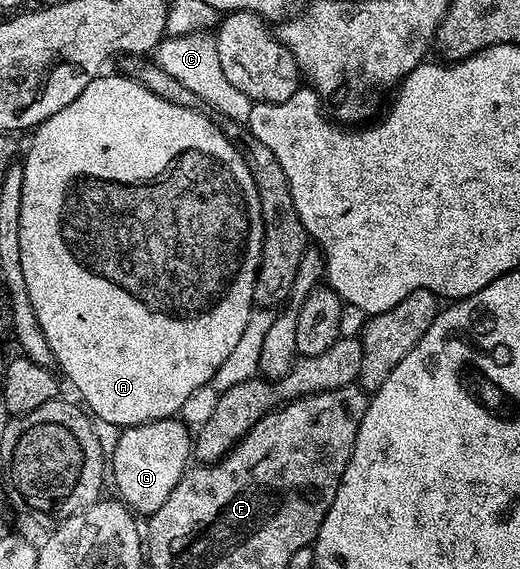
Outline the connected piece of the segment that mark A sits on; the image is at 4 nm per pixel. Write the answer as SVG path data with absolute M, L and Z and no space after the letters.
M101 75L93 79L62 111L50 115L41 125L37 125L32 137L32 150L22 158L24 167L24 178L22 179L22 223L20 224L20 238L22 239L22 275L26 275L26 291L30 291L30 303L34 307L34 315L38 315L38 323L42 327L42 335L46 335L46 343L50 343L53 362L58 366L59 372L68 376L68 381L80 392L79 400L86 406L87 412L91 414L97 422L105 421L108 425L120 425L127 427L140 424L148 424L151 421L166 420L175 418L180 412L179 409L199 391L203 385L207 386L211 382L214 371L222 367L222 363L230 356L230 351L234 351L238 339L242 339L242 331L246 331L246 323L254 311L256 301L256 276L260 270L260 256L264 246L264 220L262 219L262 203L260 202L260 192L256 186L254 175L246 163L246 159L236 148L236 142L231 141L223 128L219 124L215 125L206 114L200 113L199 108L187 109L181 105L175 105L169 101L164 101L154 91L150 91L146 86L140 85L130 77L117 75L117 77L107 77Z

